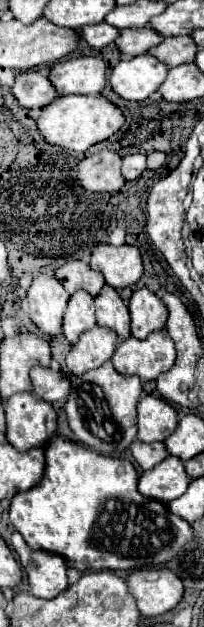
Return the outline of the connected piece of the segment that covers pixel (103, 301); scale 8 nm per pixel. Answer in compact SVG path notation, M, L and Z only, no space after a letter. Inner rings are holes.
M103 285L101 295L95 297L95 309L97 309L97 323L99 325L111 327L113 331L117 331L117 335L121 339L131 337L127 305L123 303L123 299L119 297L119 293L113 287Z

